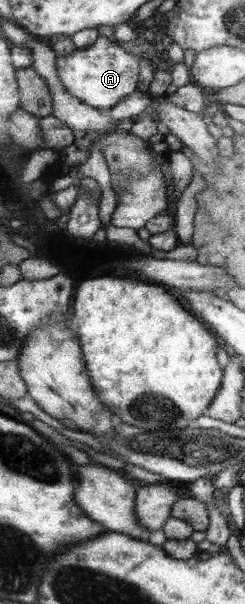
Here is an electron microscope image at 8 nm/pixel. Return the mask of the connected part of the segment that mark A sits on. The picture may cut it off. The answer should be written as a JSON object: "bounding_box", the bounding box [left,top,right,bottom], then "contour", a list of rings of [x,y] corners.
{"bounding_box":[57,34,140,112],"contour":[[[100,34],[90,47],[76,48],[71,54],[57,54],[57,71],[61,83],[73,97],[107,112],[124,97],[138,91],[140,58],[132,55],[128,45],[114,42]]]}

